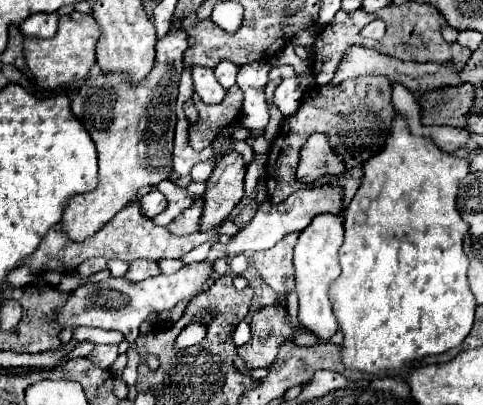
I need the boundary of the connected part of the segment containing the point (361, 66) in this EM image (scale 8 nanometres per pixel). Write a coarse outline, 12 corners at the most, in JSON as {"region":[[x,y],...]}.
{"region":[[351,46],[329,84],[385,76],[409,92],[461,84],[443,64]]}

